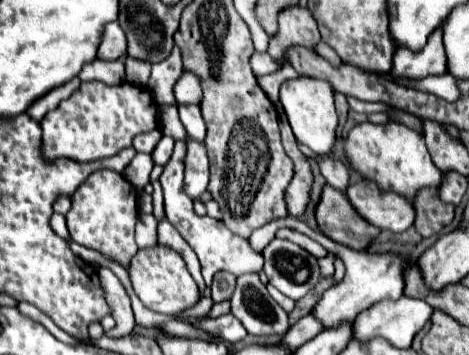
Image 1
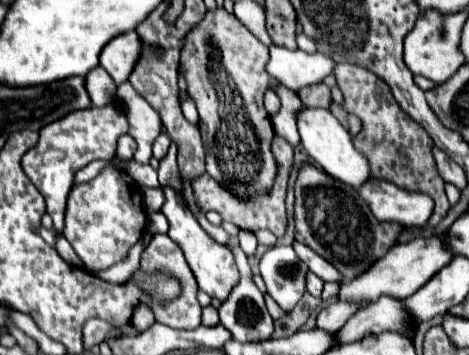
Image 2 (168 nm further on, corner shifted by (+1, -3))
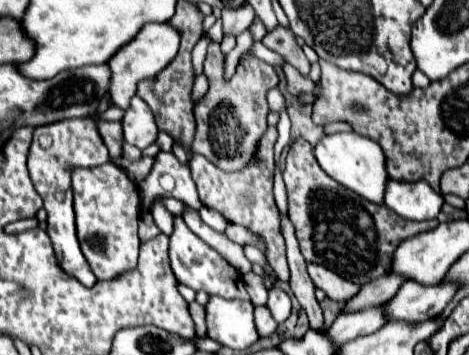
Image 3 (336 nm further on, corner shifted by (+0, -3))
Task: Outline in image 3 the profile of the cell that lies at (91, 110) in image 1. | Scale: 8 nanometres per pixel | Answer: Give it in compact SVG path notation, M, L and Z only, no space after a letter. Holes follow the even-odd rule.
M72 118L72 120L64 120L64 122L54 122L48 126L38 126L34 130L34 142L30 146L30 154L28 154L28 170L30 170L30 178L34 182L36 192L42 196L44 200L44 210L46 210L46 234L52 242L54 254L58 264L62 266L62 270L76 278L82 286L90 288L94 286L98 280L92 274L84 254L80 252L78 246L78 238L76 238L76 226L74 226L74 210L72 210L72 188L70 188L70 170L72 168L90 168L90 166L100 166L106 164L110 160L108 148L104 146L98 130L96 130L96 122L92 118ZM42 134L48 134L52 138L50 148L42 148L38 144L38 138Z

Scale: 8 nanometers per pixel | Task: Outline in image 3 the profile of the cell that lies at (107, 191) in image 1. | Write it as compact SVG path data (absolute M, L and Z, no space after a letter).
M112 162L94 168L72 170L72 192L76 230L82 254L86 256L98 280L114 280L136 268L138 260L138 216L140 196L138 186Z

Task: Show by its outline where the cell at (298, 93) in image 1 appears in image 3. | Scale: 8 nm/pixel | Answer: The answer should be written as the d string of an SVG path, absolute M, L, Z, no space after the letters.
M340 132L340 134L326 136L316 146L316 160L330 178L340 182L348 190L356 192L368 202L376 202L380 206L384 204L384 192L386 192L386 182L388 182L386 158L384 158L382 148L372 138L360 136L356 132Z

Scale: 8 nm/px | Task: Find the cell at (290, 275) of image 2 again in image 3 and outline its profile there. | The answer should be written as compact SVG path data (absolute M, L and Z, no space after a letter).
M274 286L268 294L268 302L266 302L272 318L280 324L290 316L290 298L286 292L282 292L278 286Z

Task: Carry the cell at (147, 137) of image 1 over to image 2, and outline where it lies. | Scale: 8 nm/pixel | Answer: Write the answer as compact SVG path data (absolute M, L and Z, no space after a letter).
M129 134L119 138L119 142L117 142L117 158L133 158L135 150L137 150L137 142L131 140Z

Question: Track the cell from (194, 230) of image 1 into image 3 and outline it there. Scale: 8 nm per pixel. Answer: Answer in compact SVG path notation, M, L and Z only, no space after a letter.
M174 218L174 234L170 236L170 266L176 274L176 280L184 286L190 286L192 290L204 290L206 294L216 294L222 298L240 298L248 300L242 276L236 272L236 268L230 266L228 260L224 260L216 250L212 250L204 240L200 240L182 218Z

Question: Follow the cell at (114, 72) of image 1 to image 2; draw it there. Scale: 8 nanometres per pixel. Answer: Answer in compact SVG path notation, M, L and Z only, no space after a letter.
M95 66L87 76L85 76L85 86L91 96L93 106L105 106L109 102L115 102L115 82L113 78L107 76L107 72L101 66Z

